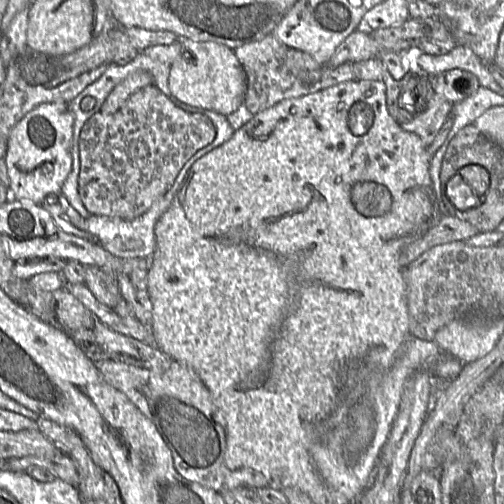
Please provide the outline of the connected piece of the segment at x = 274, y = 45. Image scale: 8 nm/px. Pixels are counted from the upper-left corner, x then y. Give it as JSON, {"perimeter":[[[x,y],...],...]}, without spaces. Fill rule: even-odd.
{"perimeter":[[[269,34],[259,41],[242,45],[234,50],[246,76],[243,105],[253,115],[282,100],[305,96],[342,82],[354,80],[352,63],[344,63],[335,68],[322,66],[317,70],[293,74],[285,63],[288,49],[276,37]]]}

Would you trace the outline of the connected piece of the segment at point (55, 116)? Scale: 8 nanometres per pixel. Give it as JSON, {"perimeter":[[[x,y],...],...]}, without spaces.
{"perimeter":[[[44,103],[12,129],[4,157],[10,180],[10,200],[31,200],[37,205],[50,194],[61,193],[72,168],[71,142],[74,115],[69,103]]]}

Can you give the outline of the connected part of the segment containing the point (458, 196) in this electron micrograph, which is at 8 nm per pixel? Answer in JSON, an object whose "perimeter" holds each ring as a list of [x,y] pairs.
{"perimeter":[[[473,164],[457,171],[442,189],[442,194],[456,209],[464,211],[482,204],[489,184],[489,172]]]}

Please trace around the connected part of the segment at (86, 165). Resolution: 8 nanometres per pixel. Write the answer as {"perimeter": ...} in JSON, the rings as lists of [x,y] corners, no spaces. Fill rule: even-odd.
{"perimeter":[[[154,85],[132,94],[115,113],[95,113],[83,125],[79,136],[80,171],[78,193],[91,215],[134,220],[144,214],[173,185],[185,163],[216,136],[212,121],[205,115],[184,111]]]}

